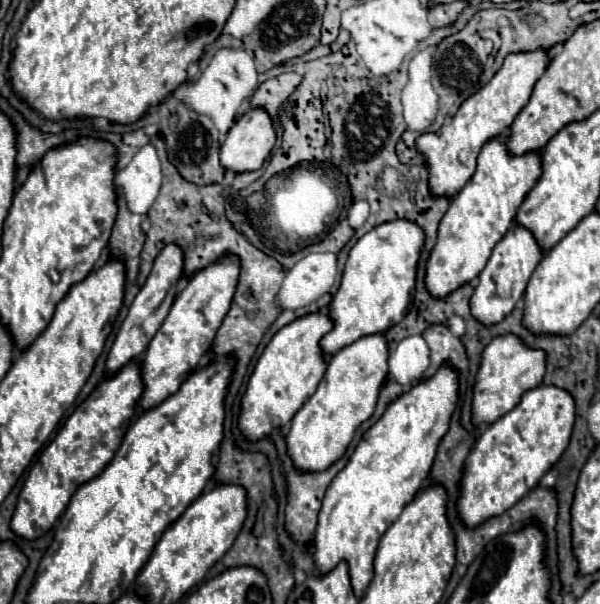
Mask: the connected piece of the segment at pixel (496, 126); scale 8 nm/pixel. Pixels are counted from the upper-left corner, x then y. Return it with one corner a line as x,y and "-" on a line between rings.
538,49
534,53
512,53
506,57
502,69
486,83
474,97
466,99
458,113
446,121
436,133
422,133
416,139
418,153
424,155
428,165
428,191
432,197
452,197
456,195
468,179
474,175
476,157
484,143
502,137
512,125
514,117
528,103
534,83
542,77
548,65
546,51

